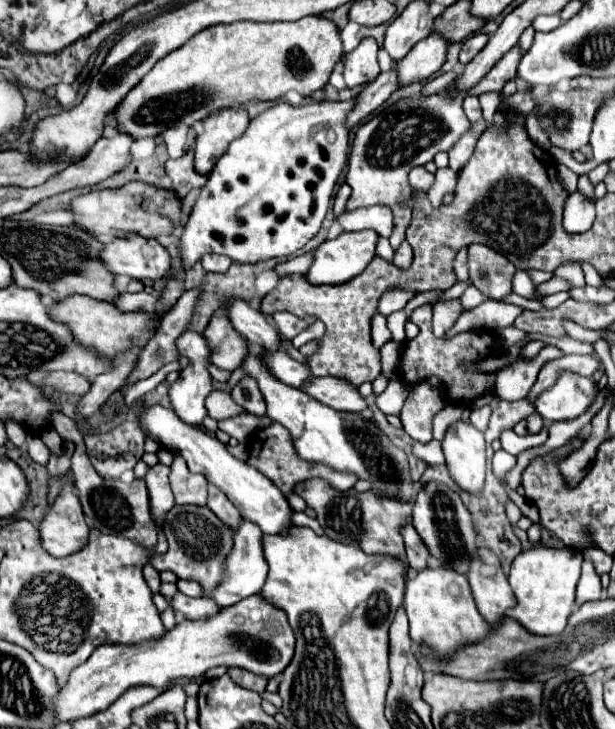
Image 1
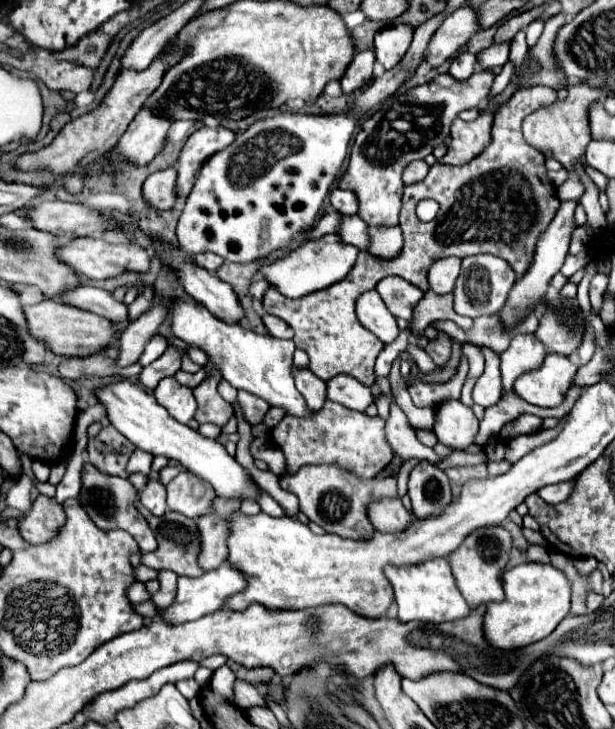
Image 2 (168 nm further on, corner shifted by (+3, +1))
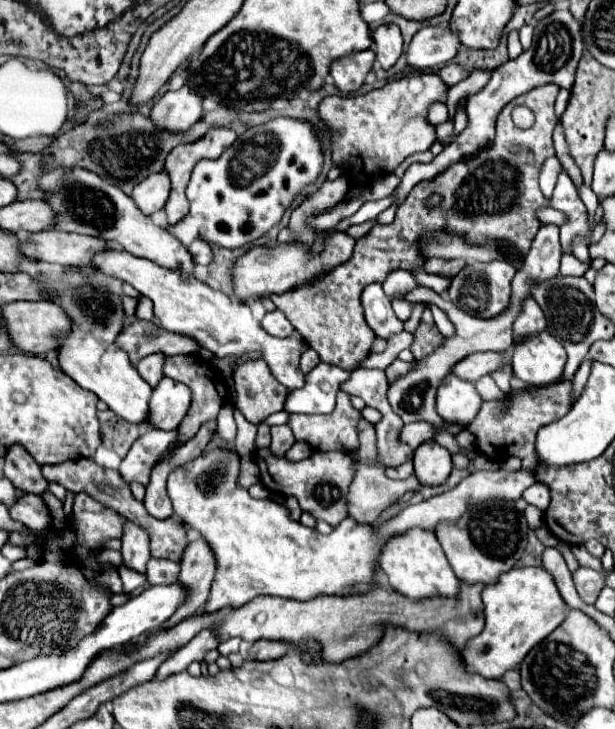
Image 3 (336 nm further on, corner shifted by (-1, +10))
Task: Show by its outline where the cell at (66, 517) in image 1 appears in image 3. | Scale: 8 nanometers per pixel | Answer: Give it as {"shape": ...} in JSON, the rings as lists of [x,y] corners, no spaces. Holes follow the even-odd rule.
{"shape":[[[23,494],[9,508],[9,514],[11,514],[13,520],[23,522],[27,528],[31,528],[35,532],[47,530],[51,526],[51,522],[53,522],[51,512],[49,512],[49,506],[37,494]]]}

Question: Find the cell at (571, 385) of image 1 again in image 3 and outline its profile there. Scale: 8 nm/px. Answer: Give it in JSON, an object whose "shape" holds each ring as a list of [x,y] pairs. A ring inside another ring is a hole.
{"shape":[[[541,332],[515,346],[513,374],[527,388],[543,388],[561,380],[565,362],[565,348],[549,332]]]}

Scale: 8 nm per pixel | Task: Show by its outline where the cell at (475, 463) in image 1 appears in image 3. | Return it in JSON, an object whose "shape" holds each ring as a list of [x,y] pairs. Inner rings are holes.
{"shape":[[[453,374],[445,376],[437,390],[437,414],[449,424],[467,428],[475,420],[481,404],[483,400],[475,386]]]}

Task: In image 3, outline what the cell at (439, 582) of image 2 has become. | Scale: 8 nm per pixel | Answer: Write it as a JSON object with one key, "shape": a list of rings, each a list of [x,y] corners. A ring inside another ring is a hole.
{"shape":[[[409,530],[403,536],[395,536],[385,544],[383,554],[379,556],[379,566],[383,572],[389,576],[391,586],[403,594],[409,600],[425,600],[425,598],[435,598],[435,596],[445,596],[445,598],[455,598],[459,592],[461,582],[457,576],[453,576],[447,556],[431,530]]]}

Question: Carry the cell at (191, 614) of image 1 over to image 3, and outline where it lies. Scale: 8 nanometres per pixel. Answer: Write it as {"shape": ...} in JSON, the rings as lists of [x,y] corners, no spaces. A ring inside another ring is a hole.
{"shape":[[[151,558],[145,574],[147,574],[149,584],[173,584],[179,578],[179,564],[171,562],[171,560]]]}

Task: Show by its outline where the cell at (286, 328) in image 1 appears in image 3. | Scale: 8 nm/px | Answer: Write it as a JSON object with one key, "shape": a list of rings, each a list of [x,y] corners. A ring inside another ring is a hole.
{"shape":[[[281,310],[267,312],[265,318],[261,320],[261,326],[263,326],[269,334],[279,336],[279,338],[291,336],[291,330],[293,330],[293,324],[289,324],[289,320],[285,318],[285,314],[283,314]]]}

